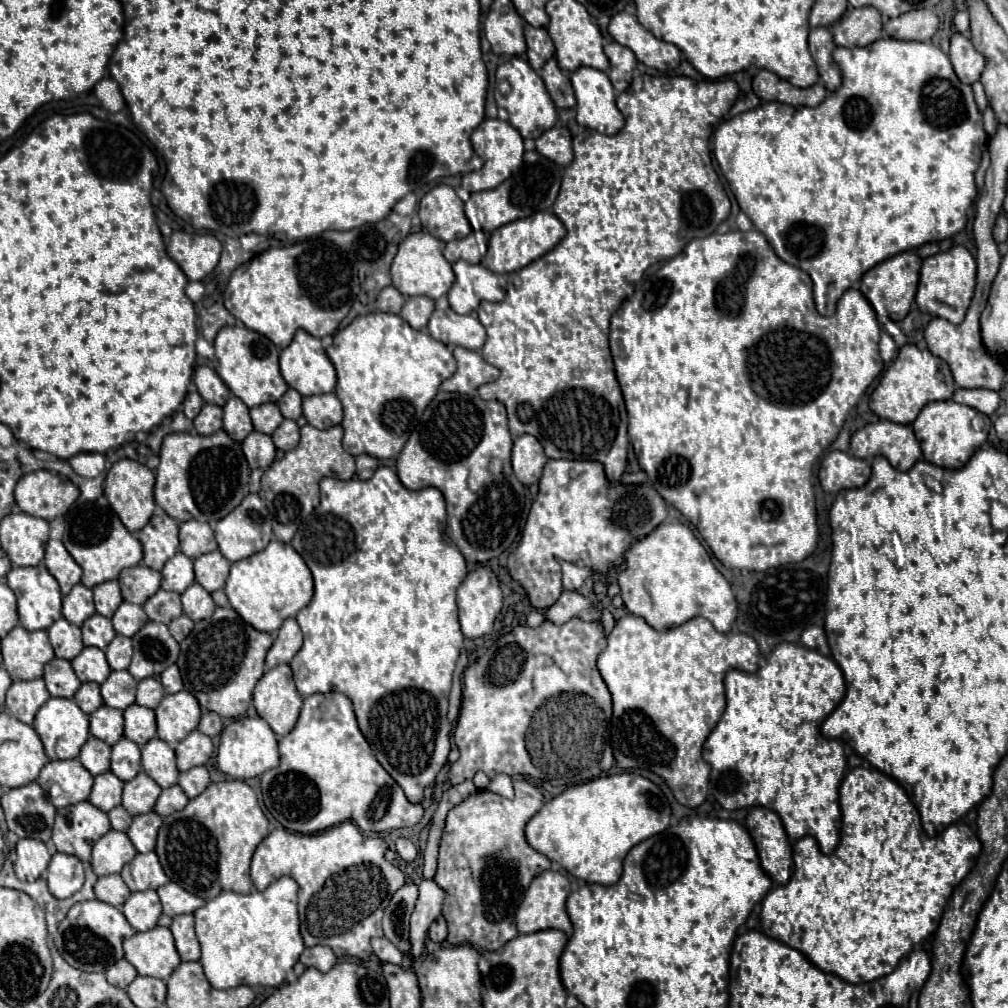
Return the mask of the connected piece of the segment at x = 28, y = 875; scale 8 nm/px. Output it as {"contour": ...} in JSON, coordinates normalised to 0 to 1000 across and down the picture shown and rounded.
{"contour":[[[23,831],[17,835],[15,843],[15,867],[23,875],[33,875],[37,873],[43,863],[47,861],[51,847],[43,835],[37,835],[33,831]]]}

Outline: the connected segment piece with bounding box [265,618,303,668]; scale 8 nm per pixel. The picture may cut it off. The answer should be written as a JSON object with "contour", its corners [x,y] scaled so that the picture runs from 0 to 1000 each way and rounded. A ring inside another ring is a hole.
{"contour":[[[285,613],[277,623],[271,641],[265,647],[265,655],[263,655],[265,663],[271,663],[281,657],[289,657],[289,653],[297,647],[299,639],[301,639],[301,631],[297,619],[293,617],[293,613]]]}

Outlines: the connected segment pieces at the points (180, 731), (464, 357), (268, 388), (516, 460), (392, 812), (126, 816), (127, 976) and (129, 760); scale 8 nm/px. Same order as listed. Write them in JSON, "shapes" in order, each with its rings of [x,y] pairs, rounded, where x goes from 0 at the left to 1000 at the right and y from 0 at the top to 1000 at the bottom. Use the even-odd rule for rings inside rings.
{"shapes":[[[[186,685],[168,688],[160,694],[154,704],[156,708],[156,730],[166,738],[182,734],[197,718],[197,696]]],[[[453,343],[449,347],[453,357],[453,369],[438,379],[438,387],[455,389],[455,391],[473,391],[477,381],[489,379],[495,373],[495,367],[479,357],[479,353],[471,347],[463,347]]],[[[223,323],[217,327],[211,343],[213,343],[213,355],[211,355],[213,369],[225,381],[225,385],[235,395],[239,395],[247,405],[263,399],[275,399],[287,385],[277,369],[277,359],[275,359],[277,345],[263,333],[243,323]]],[[[519,431],[509,437],[507,458],[509,458],[509,468],[511,468],[513,476],[517,480],[525,482],[529,478],[535,478],[543,452],[539,450],[539,442],[535,440],[535,437],[531,433]]],[[[338,687],[305,690],[293,722],[277,734],[277,748],[279,758],[259,770],[259,784],[265,804],[285,823],[311,827],[348,813],[362,825],[382,825],[412,819],[420,812],[420,798],[406,796],[374,756],[354,720],[348,694]]],[[[114,800],[114,802],[108,806],[108,813],[110,813],[110,821],[112,821],[112,823],[126,825],[132,810],[130,810],[122,800]]],[[[122,950],[122,952],[114,954],[112,958],[108,958],[104,968],[106,968],[108,976],[112,976],[116,980],[126,980],[136,970],[136,962]]],[[[120,732],[110,742],[110,766],[116,768],[116,772],[122,776],[132,774],[140,766],[140,748],[134,736]]]]}

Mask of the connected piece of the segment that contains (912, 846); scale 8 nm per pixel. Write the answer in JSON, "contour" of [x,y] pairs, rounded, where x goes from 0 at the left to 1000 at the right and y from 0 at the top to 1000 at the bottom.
{"contour":[[[846,762],[832,782],[832,798],[836,808],[832,839],[824,847],[814,847],[807,841],[807,831],[803,829],[789,835],[789,865],[781,877],[767,881],[759,889],[755,921],[759,929],[797,944],[816,964],[824,964],[842,976],[852,976],[880,968],[908,937],[930,923],[938,895],[965,861],[973,835],[955,815],[939,819],[934,829],[920,831],[912,815],[902,817],[902,806],[908,800],[902,798],[898,784],[868,762]]]}

